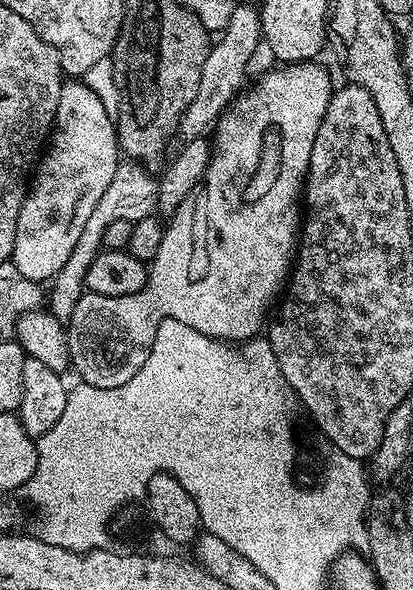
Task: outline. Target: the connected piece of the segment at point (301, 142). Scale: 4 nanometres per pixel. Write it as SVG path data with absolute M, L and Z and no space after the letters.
M315 60L297 61L295 63L284 63L279 67L269 69L257 80L260 82L253 89L251 87L245 88L221 114L219 121L214 126L215 133L217 132L216 141L214 137L212 160L208 163L204 180L201 181L196 192L187 201L183 201L175 213L171 214L164 231L162 247L158 247L158 255L150 263L148 284L144 286L142 291L138 291L129 297L107 297L106 295L85 291L78 299L78 303L74 303L74 311L68 316L66 322L68 356L72 359L84 357L84 365L88 368L87 384L99 389L113 389L129 381L146 363L146 359L152 350L154 335L158 331L158 327L168 317L176 317L178 323L186 323L186 327L194 327L194 331L225 343L247 343L259 334L256 332L260 328L262 328L261 330L265 328L266 322L269 320L282 290L287 286L294 268L294 258L298 253L298 234L302 229L302 190L305 188L308 176L310 151L314 151L314 139L318 135L318 127L322 127L326 107L330 103L334 92L331 75L322 66L316 64L320 63Z

